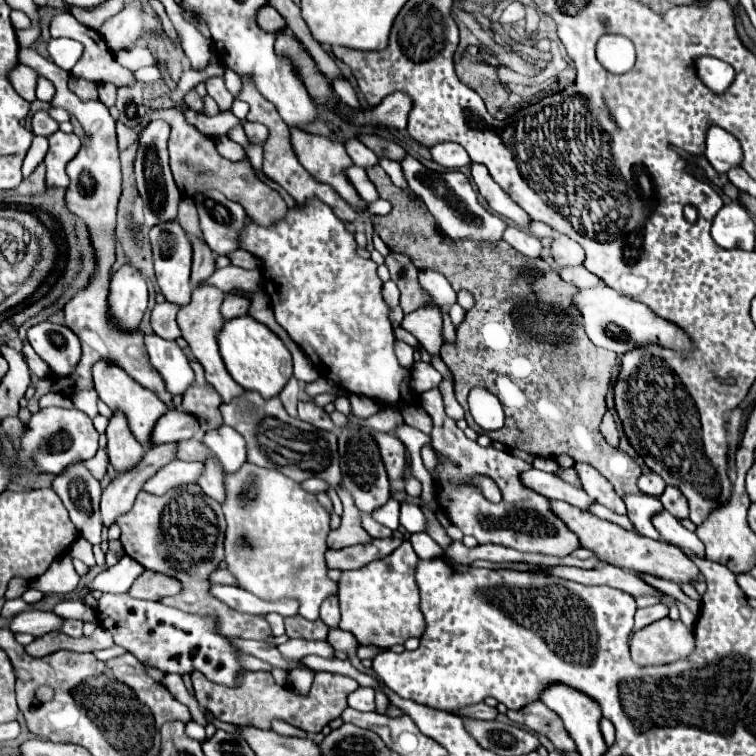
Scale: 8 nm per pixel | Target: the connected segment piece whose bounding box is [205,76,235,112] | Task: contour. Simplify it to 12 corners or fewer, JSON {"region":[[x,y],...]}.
{"region":[[223,76],[205,80],[207,94],[221,112],[231,110],[235,96]]}

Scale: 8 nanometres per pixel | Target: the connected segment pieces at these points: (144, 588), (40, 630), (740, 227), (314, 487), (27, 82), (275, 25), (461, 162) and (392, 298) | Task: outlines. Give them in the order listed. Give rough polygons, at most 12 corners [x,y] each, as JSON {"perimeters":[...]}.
{"perimeters":[[[145,570],[129,594],[141,600],[175,596],[181,582]],[[19,612],[7,628],[43,636],[59,630],[53,612]],[[741,202],[723,206],[711,228],[721,248],[755,248],[755,222]],[[309,478],[301,484],[307,492],[327,492],[329,484],[319,478]],[[19,64],[11,72],[13,88],[27,100],[35,100],[37,72]],[[267,6],[259,12],[263,30],[287,28],[285,18]],[[455,142],[431,146],[431,158],[443,168],[471,164],[469,154]],[[393,280],[383,284],[383,298],[391,308],[399,304],[399,288]]]}

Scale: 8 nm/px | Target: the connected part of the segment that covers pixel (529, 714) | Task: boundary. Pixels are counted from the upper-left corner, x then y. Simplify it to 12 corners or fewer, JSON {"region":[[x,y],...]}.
{"region":[[543,702],[509,710],[507,718],[547,736],[557,750],[575,750],[561,718]]}

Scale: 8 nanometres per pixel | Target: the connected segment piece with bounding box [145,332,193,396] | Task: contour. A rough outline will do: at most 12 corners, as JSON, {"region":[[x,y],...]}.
{"region":[[147,332],[153,368],[173,396],[193,382],[193,370],[179,344]]}

